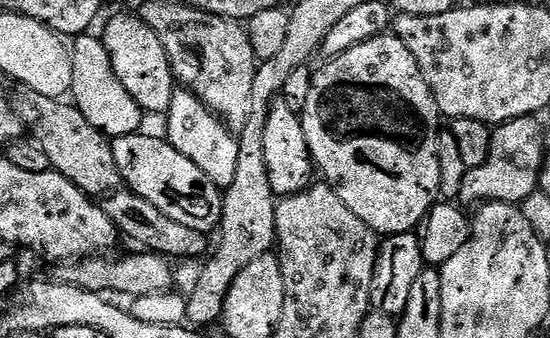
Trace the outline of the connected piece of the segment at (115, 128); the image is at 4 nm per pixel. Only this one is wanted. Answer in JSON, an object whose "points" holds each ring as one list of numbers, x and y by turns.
{"points":[[81,35,71,42,70,52,72,55,72,80,71,100,78,111,86,117,90,126,97,128,109,139,141,132,140,125,146,120,146,114,140,108,139,103,122,87,118,75,114,75,110,55,106,51,103,40,99,36]]}

